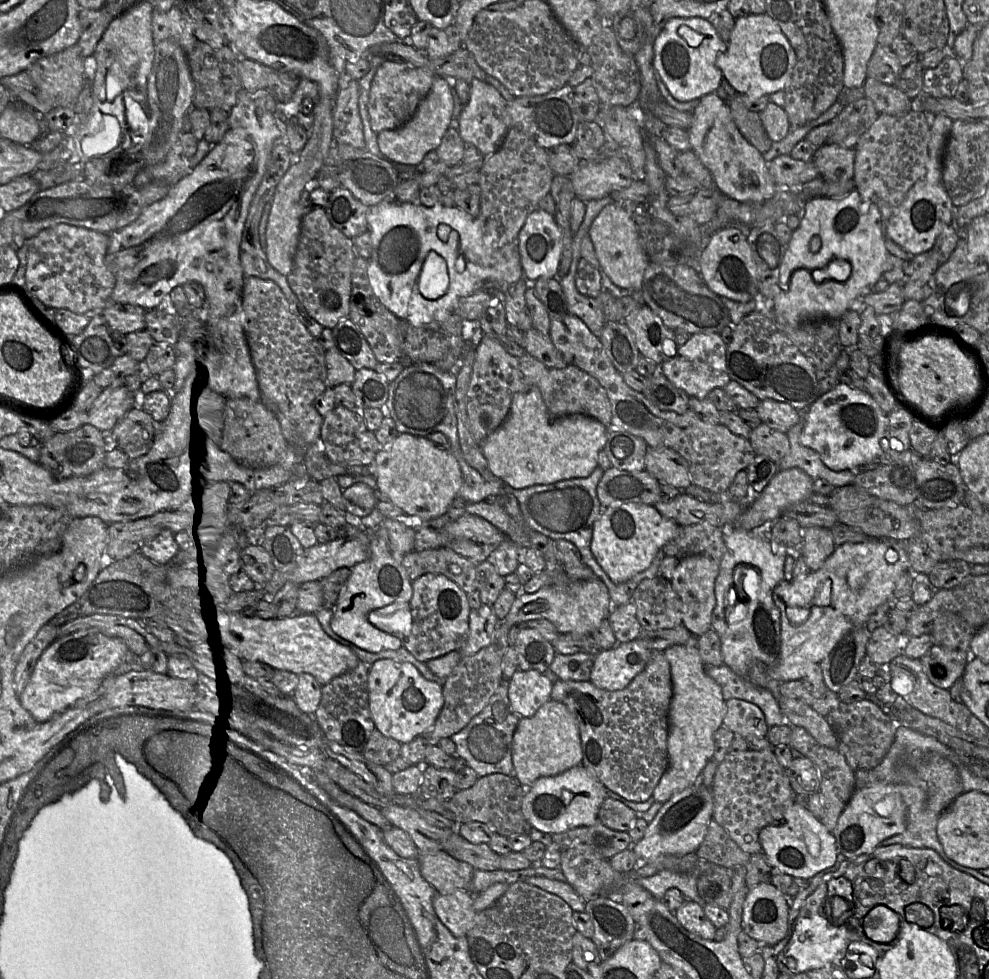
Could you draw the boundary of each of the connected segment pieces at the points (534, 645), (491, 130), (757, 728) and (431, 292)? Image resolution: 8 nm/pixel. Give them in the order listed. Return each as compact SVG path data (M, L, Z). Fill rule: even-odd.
M521 627L516 637L514 649L517 653L519 670L537 670L545 674L552 664L557 651L554 644L534 629Z
M473 79L469 85L469 101L463 105L460 113L458 132L466 145L475 146L486 157L498 150L508 130L513 126L507 109L508 102L487 82Z
M740 699L726 701L723 726L743 738L766 738L769 726L765 715L757 705Z
M431 252L425 259L418 277L418 290L427 299L434 300L443 296L449 287L449 276L445 259Z

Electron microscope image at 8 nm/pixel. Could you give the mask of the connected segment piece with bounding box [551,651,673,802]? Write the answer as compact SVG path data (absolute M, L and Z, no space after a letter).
M653 651L646 668L623 690L604 690L590 681L554 682L551 699L565 704L578 722L582 750L582 765L605 785L622 797L644 802L653 798L653 792L669 766L668 734L669 708L673 696L671 668L662 651Z

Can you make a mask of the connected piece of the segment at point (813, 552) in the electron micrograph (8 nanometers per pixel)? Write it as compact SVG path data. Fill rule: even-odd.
M810 526L803 528L802 534L802 557L811 571L817 570L836 548L831 529Z

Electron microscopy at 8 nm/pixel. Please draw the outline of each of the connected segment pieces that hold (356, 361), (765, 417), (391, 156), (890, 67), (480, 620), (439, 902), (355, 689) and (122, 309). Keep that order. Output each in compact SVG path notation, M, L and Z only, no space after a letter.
M351 319L340 321L331 331L335 347L356 370L376 369L378 360L364 335Z
M773 399L761 400L755 408L761 423L787 433L799 421L799 413L791 405Z
M435 77L430 91L406 124L398 129L377 134L377 144L381 155L392 162L417 167L428 152L437 150L452 119L454 103L451 87L454 88L453 80Z
M877 45L868 62L867 75L881 83L894 85L899 79L902 69L891 46Z
M482 604L472 609L469 615L469 628L464 644L459 650L461 657L472 656L491 644L499 619L491 605Z
M458 890L446 895L437 893L433 898L433 909L455 937L464 937L473 926L476 914L473 902L474 895L470 891Z
M363 662L333 678L322 686L321 700L313 717L324 738L335 742L346 751L362 753L370 734L375 729L369 709L368 672L371 664Z
M110 302L100 313L108 326L119 334L126 335L146 329L146 310L142 307Z

